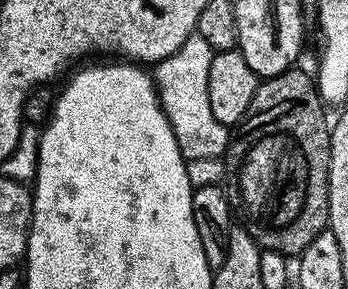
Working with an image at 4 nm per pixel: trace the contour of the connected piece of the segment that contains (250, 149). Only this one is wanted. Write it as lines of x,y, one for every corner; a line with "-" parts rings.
300,69
283,70
278,76
265,78
257,85
248,114
238,127
239,133
241,132
240,139
237,142
235,139
230,150
230,158
236,161
236,190
240,193
241,204
244,205
245,220
243,221
246,223
250,236
261,248
273,250
285,256
299,256
306,248
306,244
310,244
310,240
314,240
314,236
321,234
328,225
328,169
330,168
330,144
332,143
330,122
329,119
324,119
326,106
320,100
313,75
309,71
307,74
306,71

